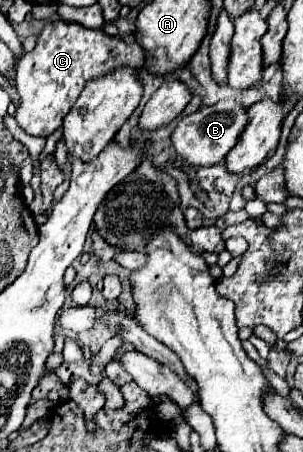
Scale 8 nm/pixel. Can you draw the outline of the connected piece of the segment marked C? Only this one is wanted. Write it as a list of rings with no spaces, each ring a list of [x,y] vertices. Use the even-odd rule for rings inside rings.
[[[48,22],[38,36],[36,48],[16,64],[16,90],[20,94],[16,122],[30,136],[50,136],[62,126],[84,84],[120,66],[146,68],[146,52],[136,42],[132,42],[130,52],[130,46],[120,36],[108,36],[102,30],[90,30],[76,22]]]

